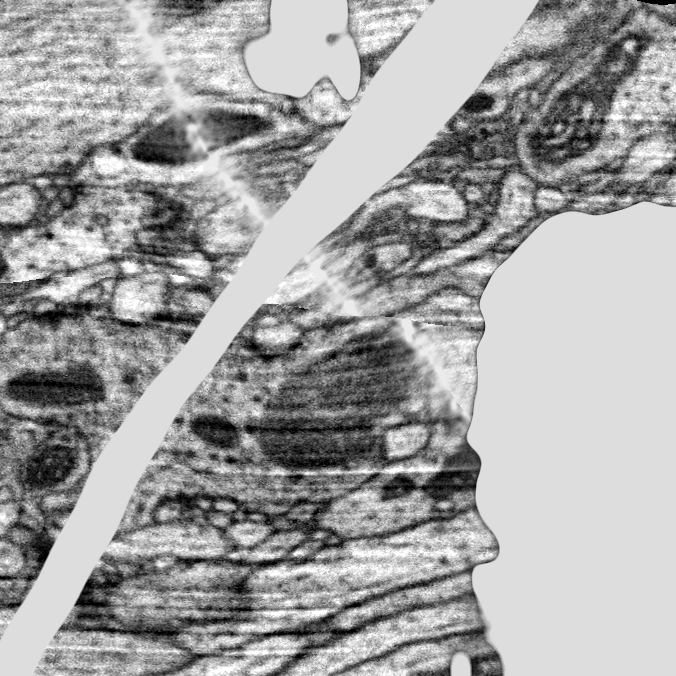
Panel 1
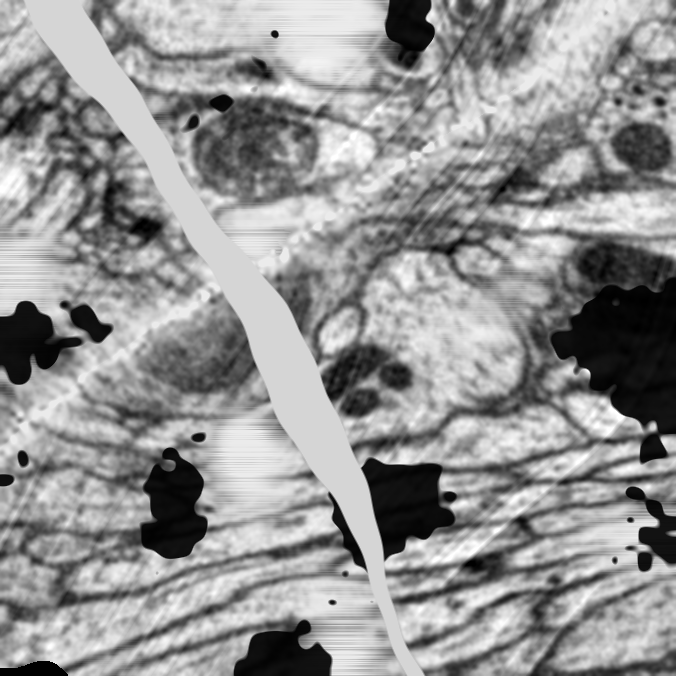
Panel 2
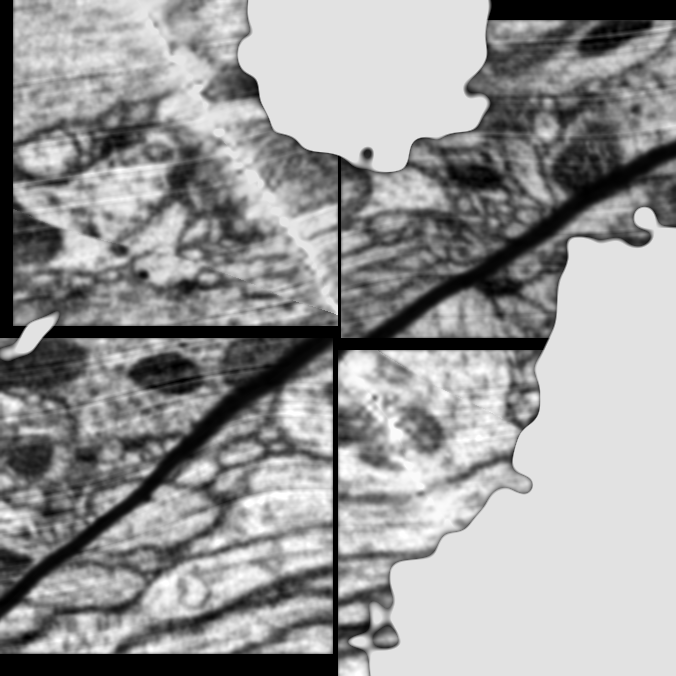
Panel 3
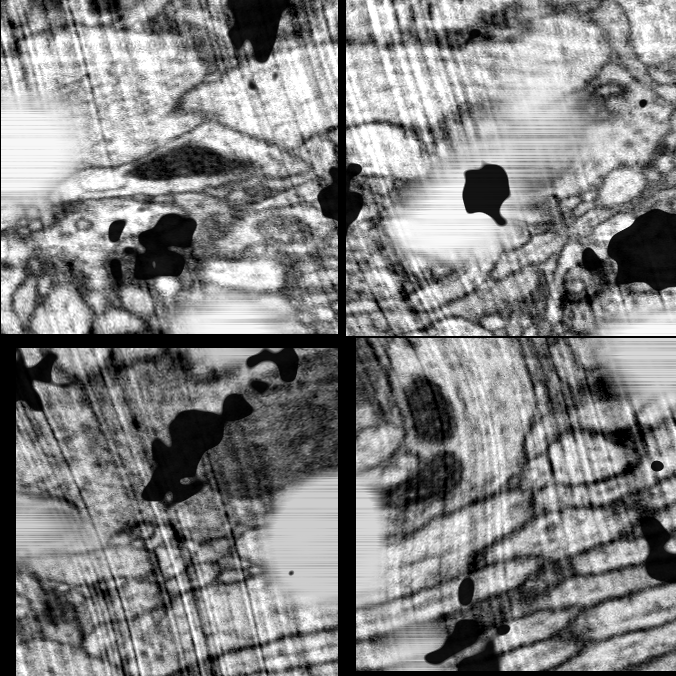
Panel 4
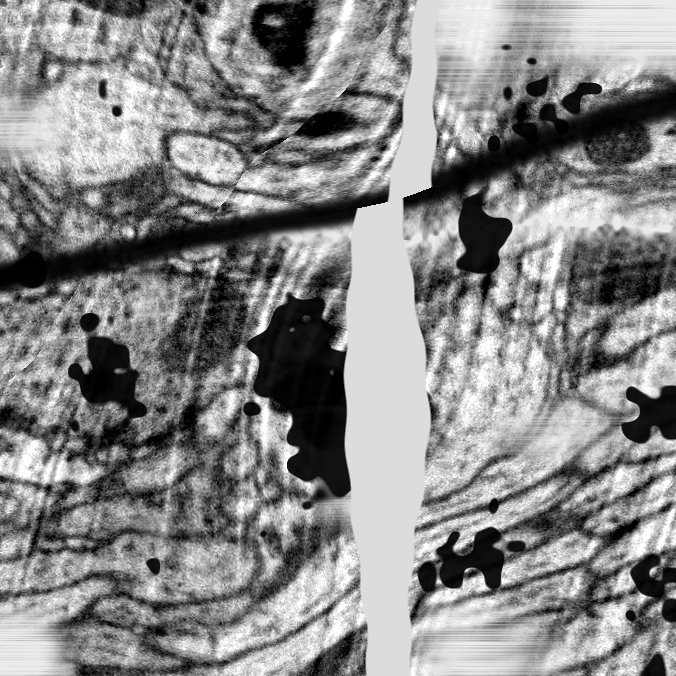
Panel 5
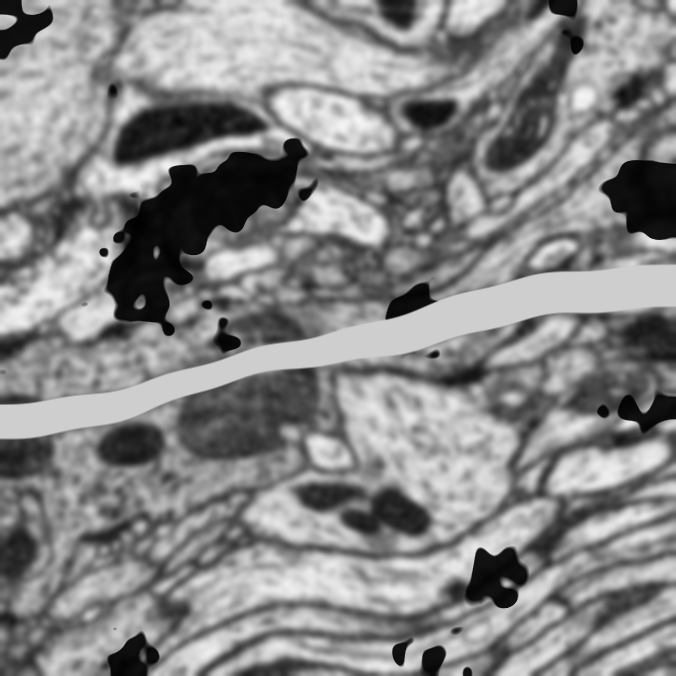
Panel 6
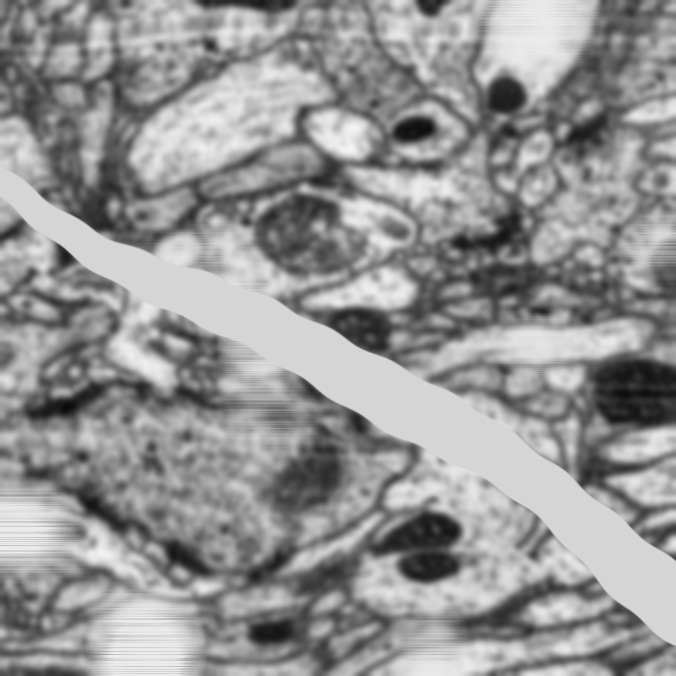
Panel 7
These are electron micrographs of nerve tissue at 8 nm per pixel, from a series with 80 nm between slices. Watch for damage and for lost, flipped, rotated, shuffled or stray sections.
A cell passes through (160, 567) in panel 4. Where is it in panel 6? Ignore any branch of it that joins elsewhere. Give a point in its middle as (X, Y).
(198, 520)

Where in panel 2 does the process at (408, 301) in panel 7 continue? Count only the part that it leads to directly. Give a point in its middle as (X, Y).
(294, 209)

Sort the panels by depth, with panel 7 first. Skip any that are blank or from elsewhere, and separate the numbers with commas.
7, 5, 2, 3, 6, 1, 4

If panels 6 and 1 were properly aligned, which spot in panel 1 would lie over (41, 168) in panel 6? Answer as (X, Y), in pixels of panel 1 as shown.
(58, 150)

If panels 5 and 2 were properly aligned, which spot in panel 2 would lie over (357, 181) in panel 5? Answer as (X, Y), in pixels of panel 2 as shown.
(403, 115)

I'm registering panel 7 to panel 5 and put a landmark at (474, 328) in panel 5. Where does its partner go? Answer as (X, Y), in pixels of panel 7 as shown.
(482, 400)

